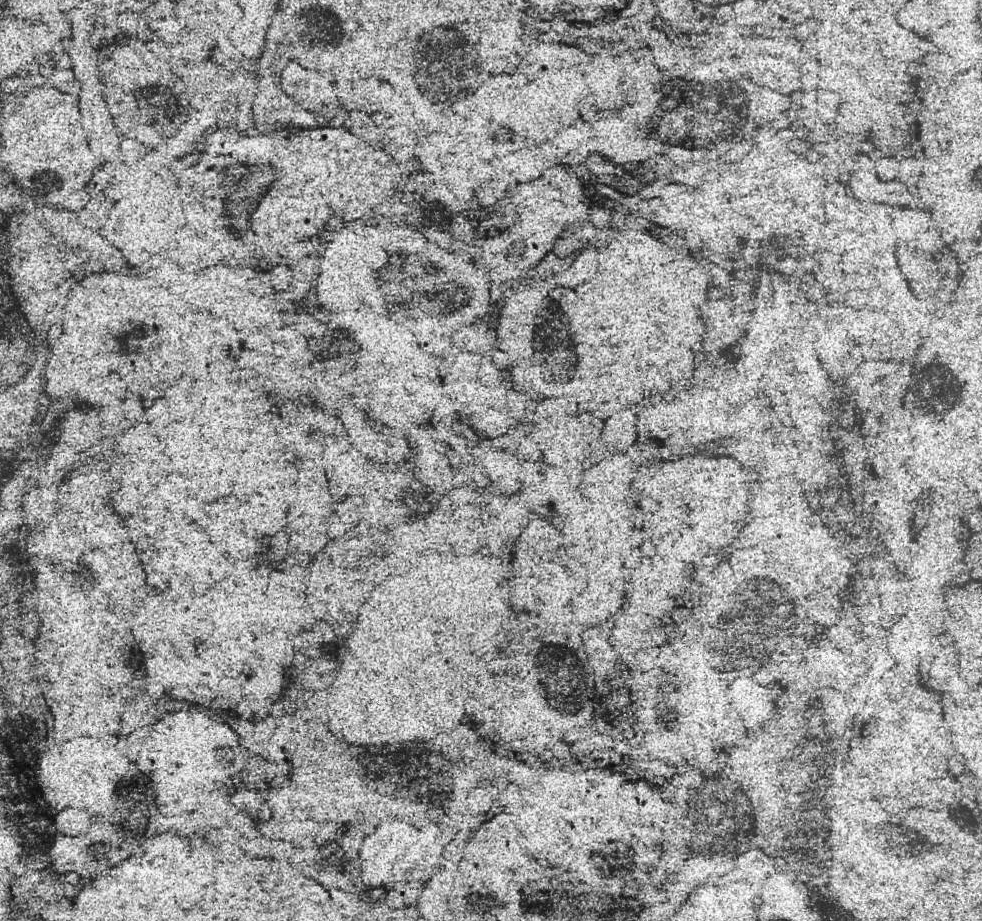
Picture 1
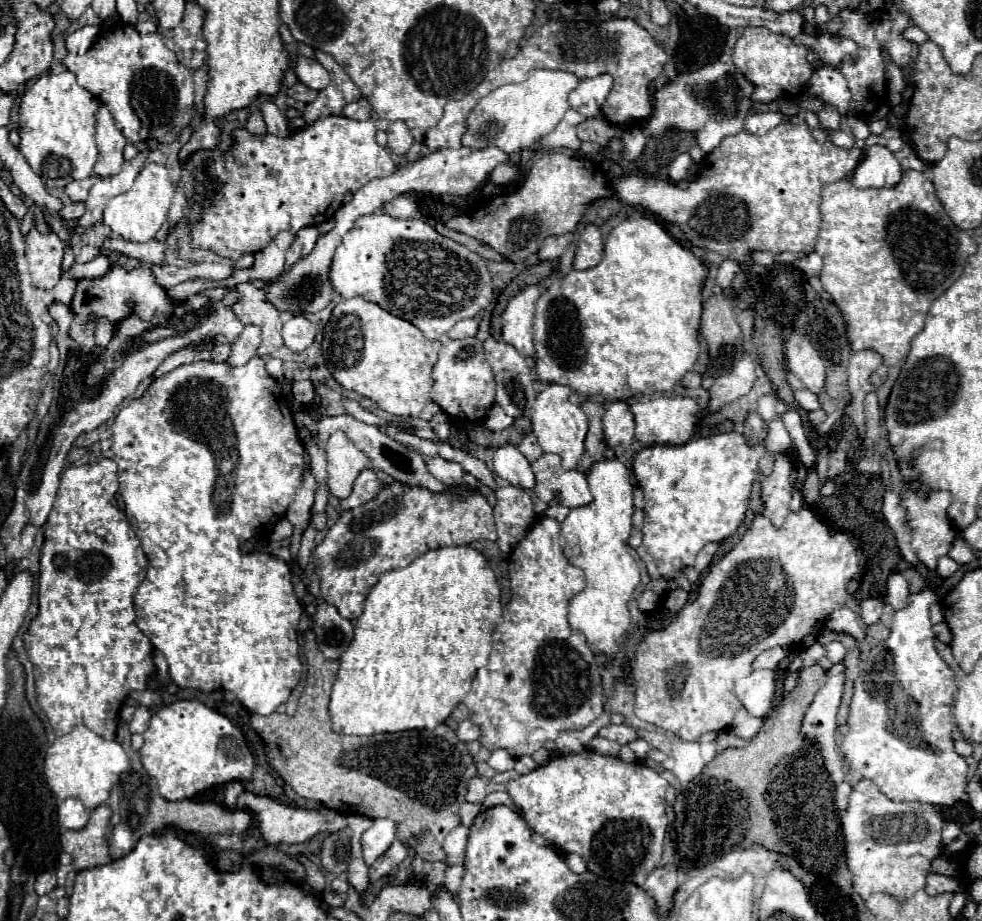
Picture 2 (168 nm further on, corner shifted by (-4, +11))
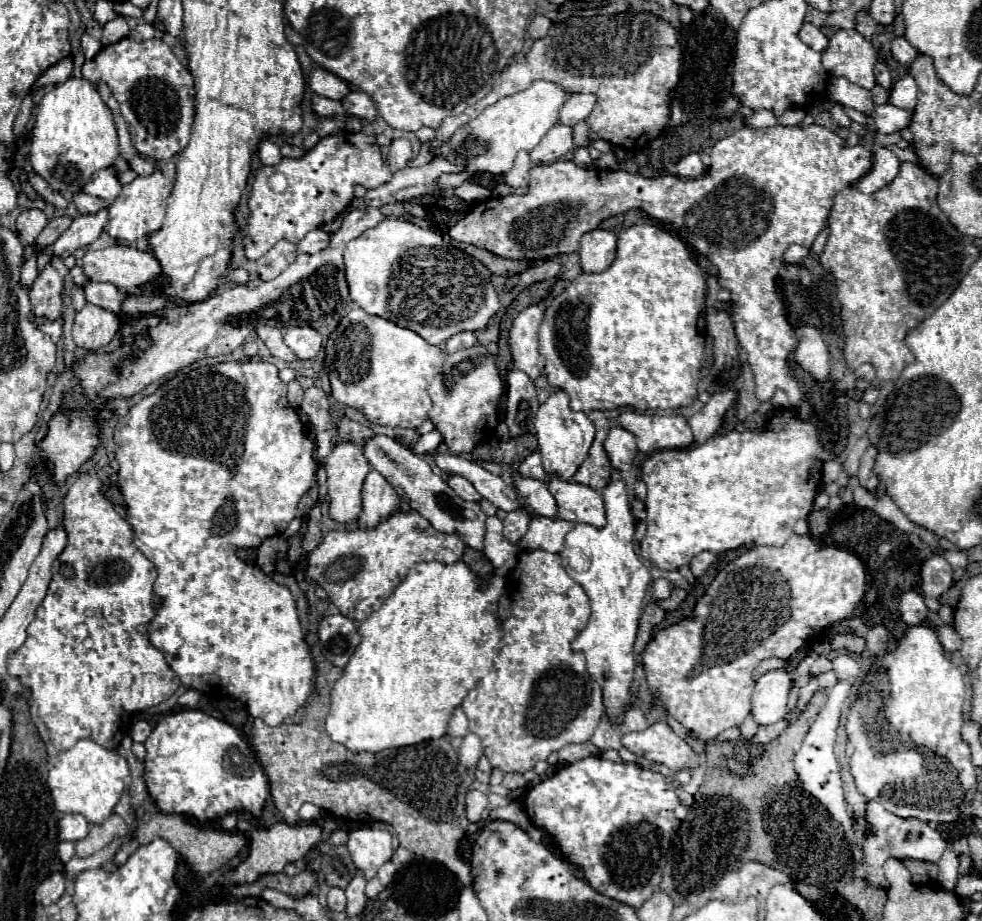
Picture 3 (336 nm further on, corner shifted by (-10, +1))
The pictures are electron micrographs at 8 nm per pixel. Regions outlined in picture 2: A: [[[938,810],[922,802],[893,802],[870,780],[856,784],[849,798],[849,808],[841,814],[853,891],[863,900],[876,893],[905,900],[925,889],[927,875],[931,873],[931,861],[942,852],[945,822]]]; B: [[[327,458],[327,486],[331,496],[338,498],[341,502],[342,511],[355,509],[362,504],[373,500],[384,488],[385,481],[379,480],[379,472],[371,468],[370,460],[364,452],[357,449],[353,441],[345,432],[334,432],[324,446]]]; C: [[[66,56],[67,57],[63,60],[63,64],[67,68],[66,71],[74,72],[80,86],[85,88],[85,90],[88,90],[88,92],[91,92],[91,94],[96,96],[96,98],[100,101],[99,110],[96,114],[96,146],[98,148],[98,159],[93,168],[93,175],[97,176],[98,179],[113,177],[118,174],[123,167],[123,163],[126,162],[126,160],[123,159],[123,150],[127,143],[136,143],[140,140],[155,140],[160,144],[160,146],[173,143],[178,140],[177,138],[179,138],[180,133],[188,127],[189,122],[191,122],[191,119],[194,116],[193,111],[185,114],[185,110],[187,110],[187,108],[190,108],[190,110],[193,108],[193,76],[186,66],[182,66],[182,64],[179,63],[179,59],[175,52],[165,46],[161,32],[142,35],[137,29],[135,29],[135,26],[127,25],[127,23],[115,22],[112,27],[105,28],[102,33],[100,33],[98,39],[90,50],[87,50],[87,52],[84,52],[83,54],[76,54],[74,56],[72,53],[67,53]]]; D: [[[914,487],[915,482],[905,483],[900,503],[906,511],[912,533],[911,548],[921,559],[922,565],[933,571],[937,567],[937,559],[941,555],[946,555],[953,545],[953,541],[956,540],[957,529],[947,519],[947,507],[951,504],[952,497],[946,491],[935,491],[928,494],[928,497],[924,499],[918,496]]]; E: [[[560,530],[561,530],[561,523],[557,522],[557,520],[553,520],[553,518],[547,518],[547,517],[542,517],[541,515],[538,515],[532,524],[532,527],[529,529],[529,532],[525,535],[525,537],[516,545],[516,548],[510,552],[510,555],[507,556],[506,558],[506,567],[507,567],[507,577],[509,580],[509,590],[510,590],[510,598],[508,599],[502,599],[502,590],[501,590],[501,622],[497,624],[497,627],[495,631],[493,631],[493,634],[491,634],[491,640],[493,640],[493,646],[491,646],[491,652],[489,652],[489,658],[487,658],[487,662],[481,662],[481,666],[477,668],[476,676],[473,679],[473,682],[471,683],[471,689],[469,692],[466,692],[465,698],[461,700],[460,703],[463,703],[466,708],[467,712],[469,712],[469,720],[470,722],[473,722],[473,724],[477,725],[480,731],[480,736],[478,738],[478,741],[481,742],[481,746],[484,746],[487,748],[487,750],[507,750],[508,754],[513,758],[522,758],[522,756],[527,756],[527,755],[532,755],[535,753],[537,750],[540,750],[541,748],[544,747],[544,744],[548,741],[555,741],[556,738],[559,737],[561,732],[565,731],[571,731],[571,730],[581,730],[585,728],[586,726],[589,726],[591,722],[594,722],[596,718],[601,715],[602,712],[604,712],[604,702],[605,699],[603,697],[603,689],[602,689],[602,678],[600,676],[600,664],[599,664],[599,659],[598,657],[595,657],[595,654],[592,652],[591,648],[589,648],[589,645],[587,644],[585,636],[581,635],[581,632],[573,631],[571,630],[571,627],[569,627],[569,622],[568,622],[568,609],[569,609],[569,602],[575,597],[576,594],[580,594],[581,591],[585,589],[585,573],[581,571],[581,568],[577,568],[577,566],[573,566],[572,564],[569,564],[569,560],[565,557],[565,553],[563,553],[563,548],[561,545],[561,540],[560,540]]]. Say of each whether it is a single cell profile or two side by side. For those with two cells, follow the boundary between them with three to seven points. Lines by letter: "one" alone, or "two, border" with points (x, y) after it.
A: one
B: two, border (370, 468), (364, 468), (356, 476), (350, 493), (341, 501)
C: two, border (100, 103), (106, 107), (114, 121), (114, 125), (128, 142)
D: one
E: one

